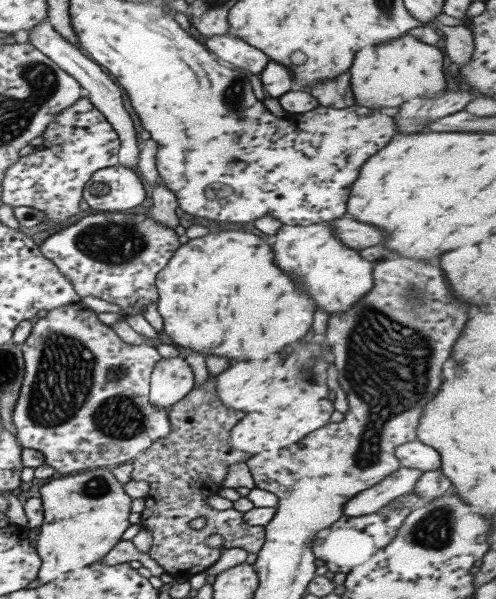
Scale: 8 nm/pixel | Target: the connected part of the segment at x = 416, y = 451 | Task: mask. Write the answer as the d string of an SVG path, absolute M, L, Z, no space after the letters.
M417 439L398 445L395 448L395 455L401 465L422 472L439 470L441 467L440 453Z

